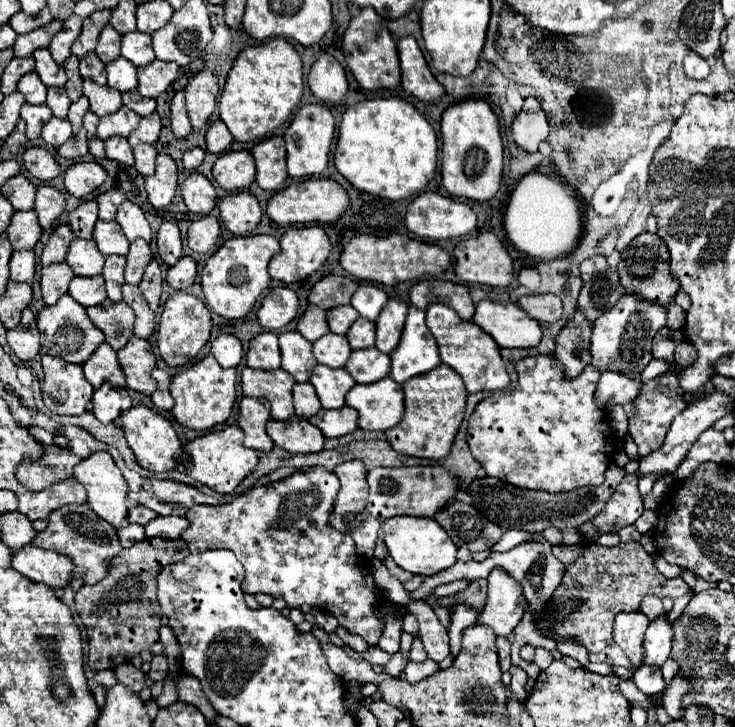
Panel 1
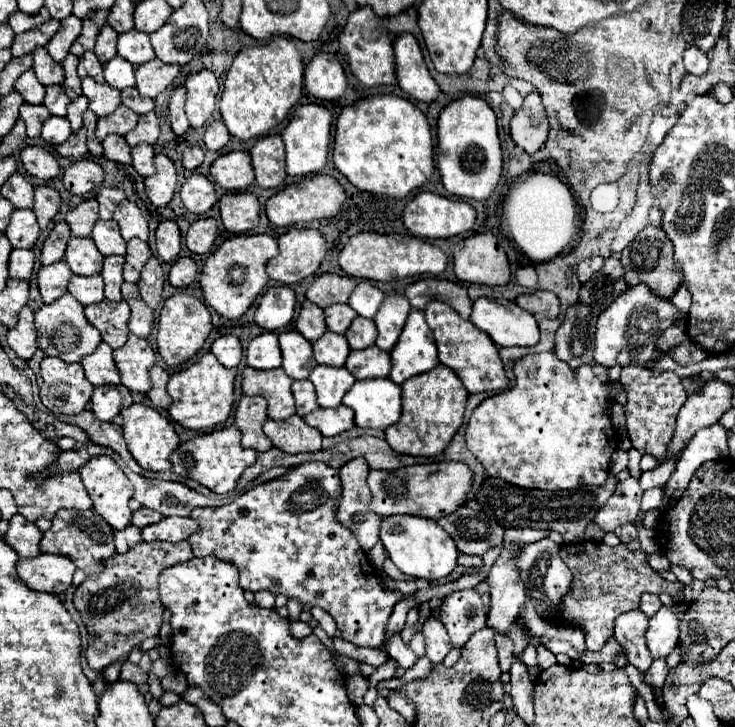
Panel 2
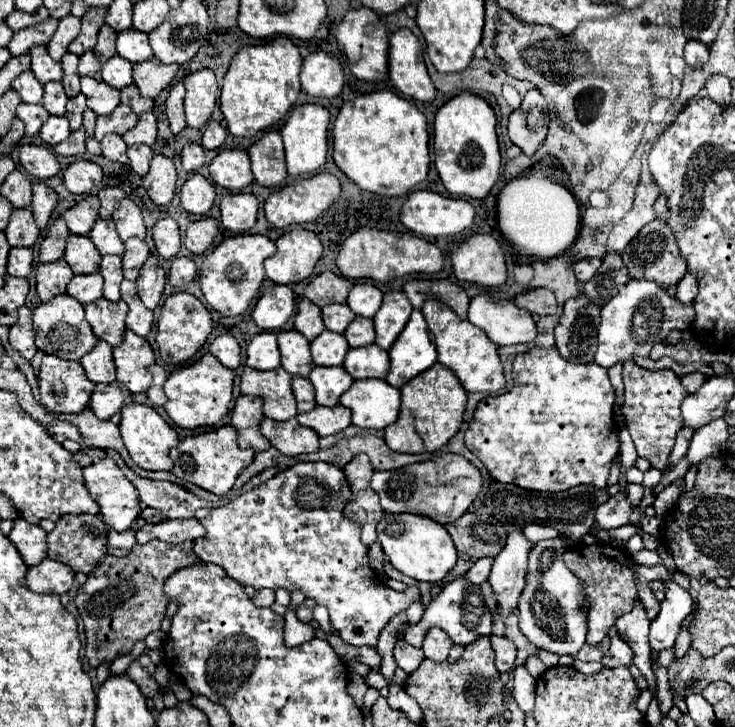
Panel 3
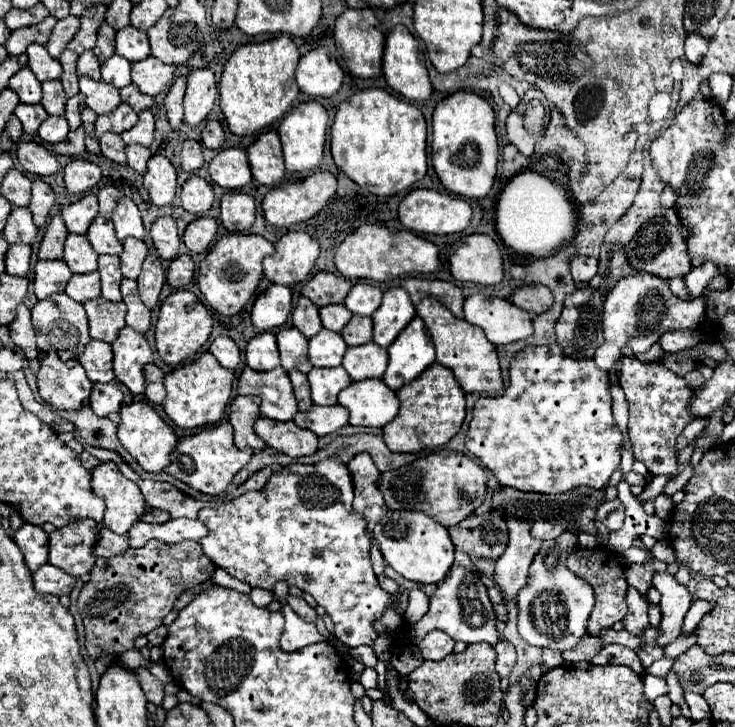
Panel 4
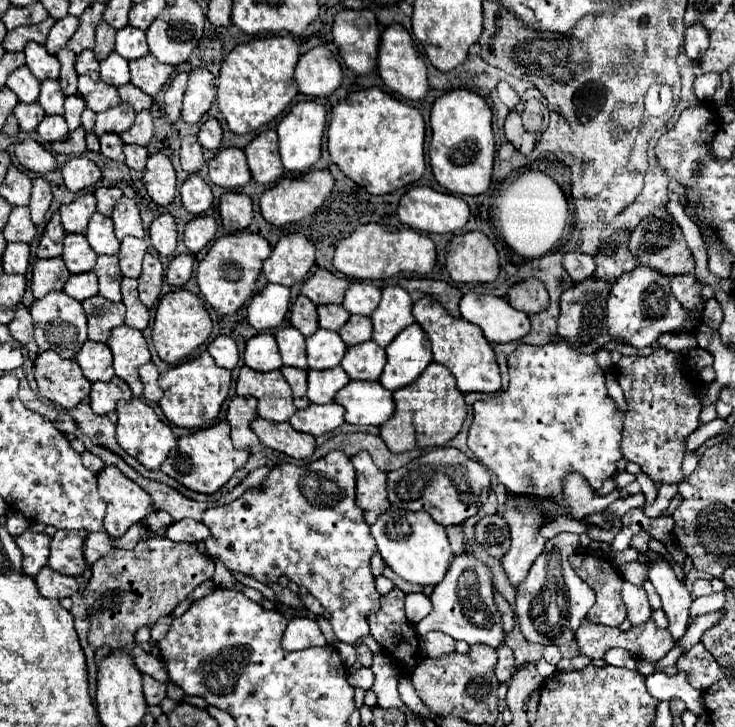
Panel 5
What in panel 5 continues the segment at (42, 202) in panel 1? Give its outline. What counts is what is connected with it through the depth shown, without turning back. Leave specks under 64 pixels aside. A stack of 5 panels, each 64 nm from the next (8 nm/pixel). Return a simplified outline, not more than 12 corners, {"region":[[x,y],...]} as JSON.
{"region":[[44,178],[32,180],[32,222],[44,222],[52,192]]}

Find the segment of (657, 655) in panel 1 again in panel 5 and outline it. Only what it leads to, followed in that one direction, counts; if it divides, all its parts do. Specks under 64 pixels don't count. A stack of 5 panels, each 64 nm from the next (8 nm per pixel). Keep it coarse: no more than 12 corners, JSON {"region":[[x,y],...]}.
{"region":[[652,560],[648,578],[662,598],[674,640],[686,634],[690,592],[670,562]]}

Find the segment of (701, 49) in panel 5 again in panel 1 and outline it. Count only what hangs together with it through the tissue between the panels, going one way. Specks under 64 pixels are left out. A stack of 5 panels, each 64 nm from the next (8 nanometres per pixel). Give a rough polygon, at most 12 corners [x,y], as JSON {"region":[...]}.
{"region":[[688,52],[684,72],[702,80],[710,74],[708,62]]}

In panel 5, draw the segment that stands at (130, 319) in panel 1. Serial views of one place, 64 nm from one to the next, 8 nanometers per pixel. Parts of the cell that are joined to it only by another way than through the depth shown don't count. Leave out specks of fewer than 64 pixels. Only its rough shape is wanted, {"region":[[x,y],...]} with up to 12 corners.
{"region":[[92,296],[82,302],[88,340],[106,342],[124,324],[124,304]]}

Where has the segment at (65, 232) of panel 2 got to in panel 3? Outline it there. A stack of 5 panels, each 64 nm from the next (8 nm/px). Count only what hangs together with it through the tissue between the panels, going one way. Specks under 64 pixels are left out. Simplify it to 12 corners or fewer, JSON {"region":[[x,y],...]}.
{"region":[[56,218],[40,244],[40,262],[64,256],[68,226]]}

